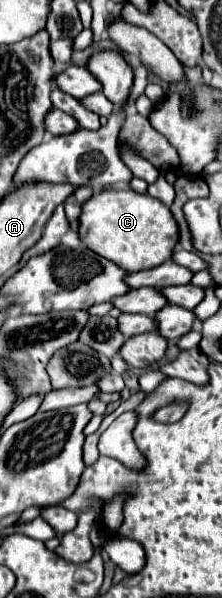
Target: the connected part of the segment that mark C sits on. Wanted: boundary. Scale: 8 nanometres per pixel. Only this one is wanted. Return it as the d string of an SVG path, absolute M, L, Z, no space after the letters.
M123 182L95 193L85 203L79 237L91 251L113 259L113 263L121 263L125 271L133 273L169 261L179 241L179 227L165 203L147 193L135 193L129 183Z

